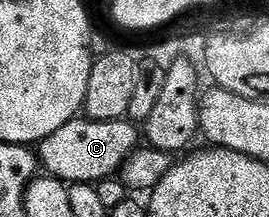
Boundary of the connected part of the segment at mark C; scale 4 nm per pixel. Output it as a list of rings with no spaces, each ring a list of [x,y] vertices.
[[[76,117],[61,125],[57,133],[49,133],[49,137],[45,137],[43,142],[38,144],[37,158],[40,168],[52,179],[59,179],[68,185],[96,184],[119,173],[123,163],[135,152],[140,143],[140,128],[126,118],[97,121]]]

